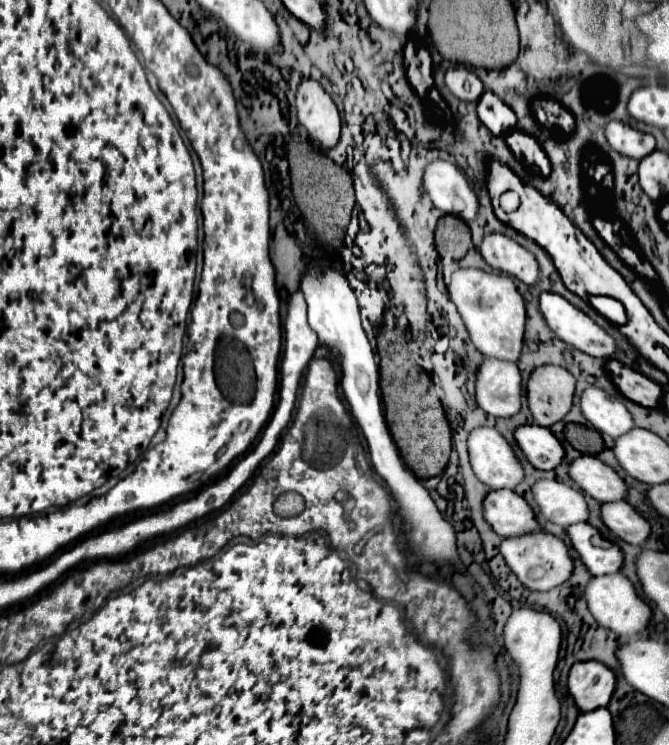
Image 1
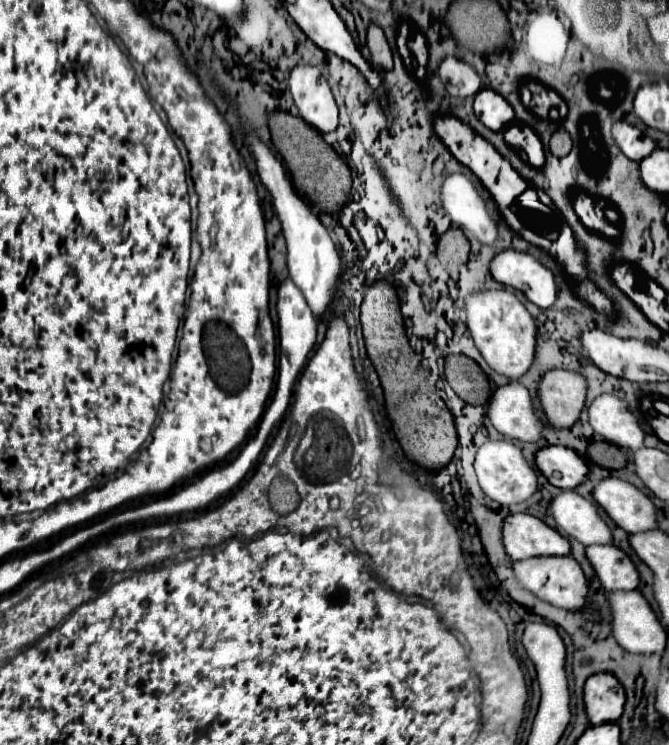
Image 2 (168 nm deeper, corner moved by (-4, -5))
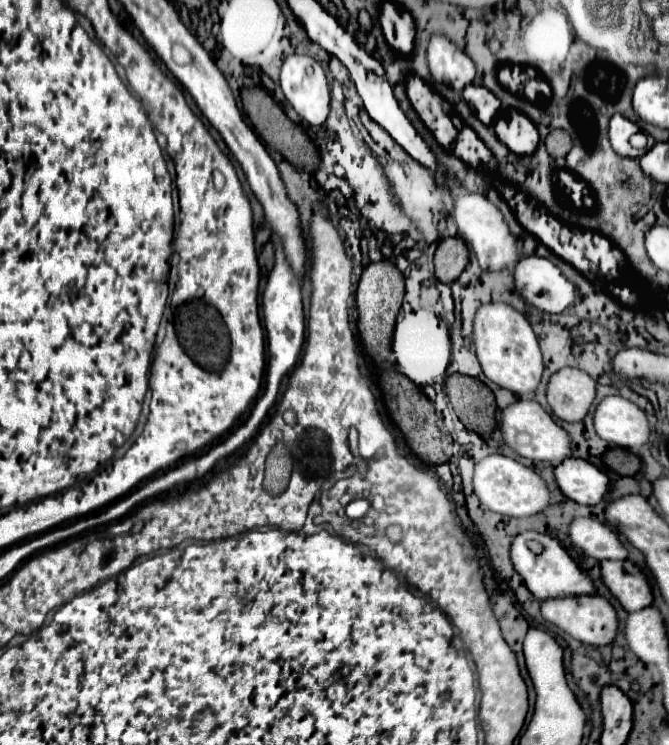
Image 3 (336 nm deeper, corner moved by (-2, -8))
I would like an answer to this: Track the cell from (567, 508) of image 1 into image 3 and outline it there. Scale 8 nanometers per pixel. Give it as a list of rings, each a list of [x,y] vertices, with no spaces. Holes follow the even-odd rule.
[[[585,517],[575,519],[569,527],[571,543],[579,549],[583,549],[585,555],[605,561],[605,559],[627,559],[627,551],[621,545],[617,533],[613,533],[609,527],[601,525],[599,521]]]

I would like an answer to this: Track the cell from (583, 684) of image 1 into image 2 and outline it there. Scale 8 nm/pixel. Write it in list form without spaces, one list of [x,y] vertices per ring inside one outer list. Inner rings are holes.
[[[593,674],[585,682],[583,700],[591,724],[617,722],[623,712],[625,692],[613,674]]]

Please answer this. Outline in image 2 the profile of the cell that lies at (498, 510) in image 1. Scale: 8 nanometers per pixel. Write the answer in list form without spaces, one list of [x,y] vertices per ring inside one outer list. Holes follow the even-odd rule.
[[[515,512],[503,518],[503,544],[511,560],[569,554],[569,542],[543,520],[527,512]]]

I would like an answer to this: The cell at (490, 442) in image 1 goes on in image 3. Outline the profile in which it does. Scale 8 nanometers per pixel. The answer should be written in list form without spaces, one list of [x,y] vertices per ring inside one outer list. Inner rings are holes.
[[[489,455],[483,461],[477,463],[475,467],[475,477],[473,477],[473,487],[475,495],[479,497],[481,505],[487,507],[489,511],[517,517],[517,519],[527,519],[533,515],[543,513],[551,505],[551,495],[547,483],[527,465],[505,457],[505,455]]]

